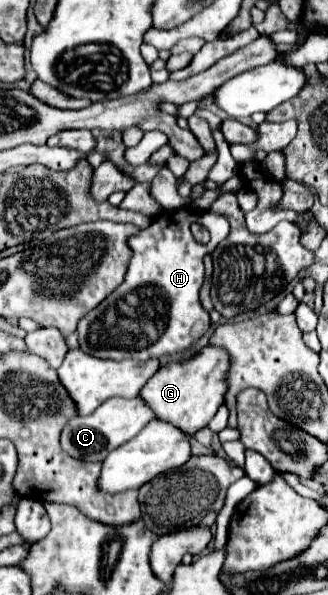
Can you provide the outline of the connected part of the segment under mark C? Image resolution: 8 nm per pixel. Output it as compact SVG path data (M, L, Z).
M111 397L103 405L99 405L91 415L73 417L61 431L61 449L79 461L103 461L107 453L133 439L149 421L153 419L153 411L145 405L143 399L121 399Z

